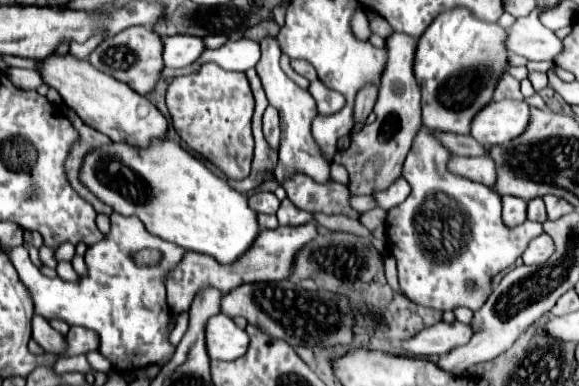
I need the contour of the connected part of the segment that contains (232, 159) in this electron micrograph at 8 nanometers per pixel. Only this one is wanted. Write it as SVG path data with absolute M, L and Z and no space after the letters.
M203 63L197 75L175 77L165 93L167 109L173 117L173 127L181 139L217 165L229 179L245 179L253 163L253 93L245 73L225 71L217 63Z

